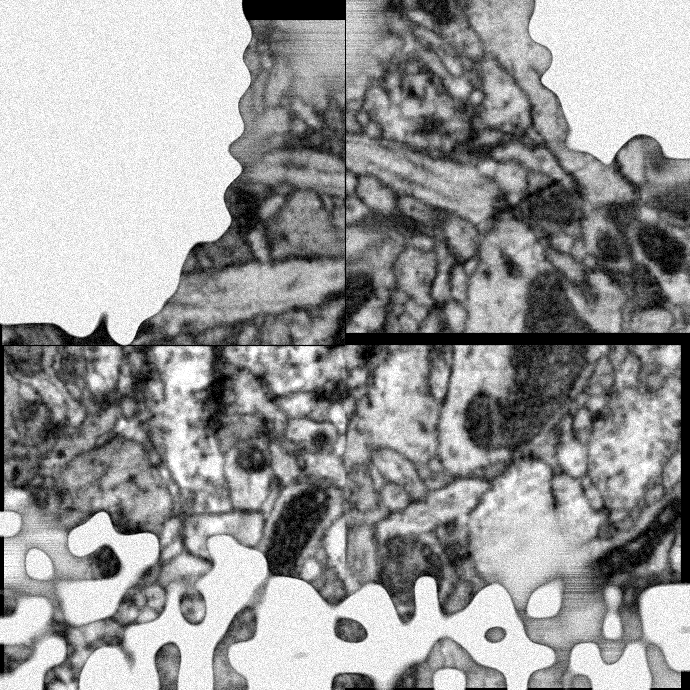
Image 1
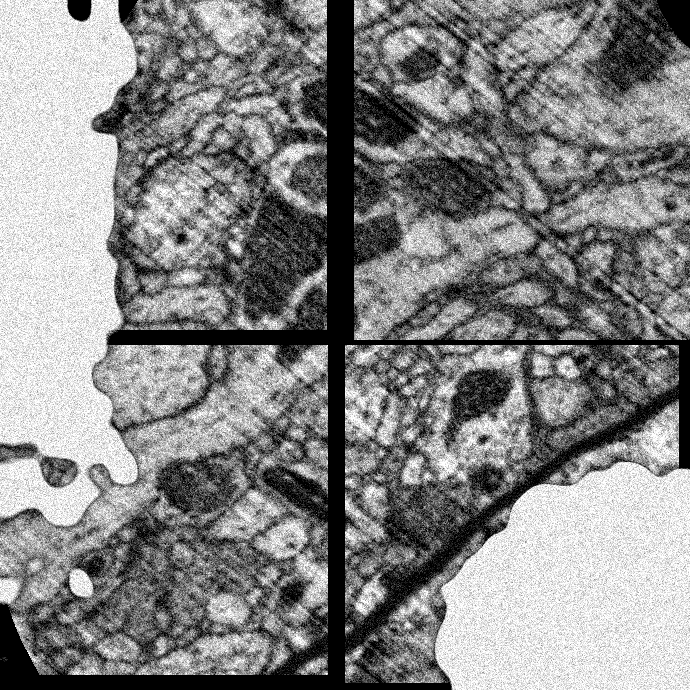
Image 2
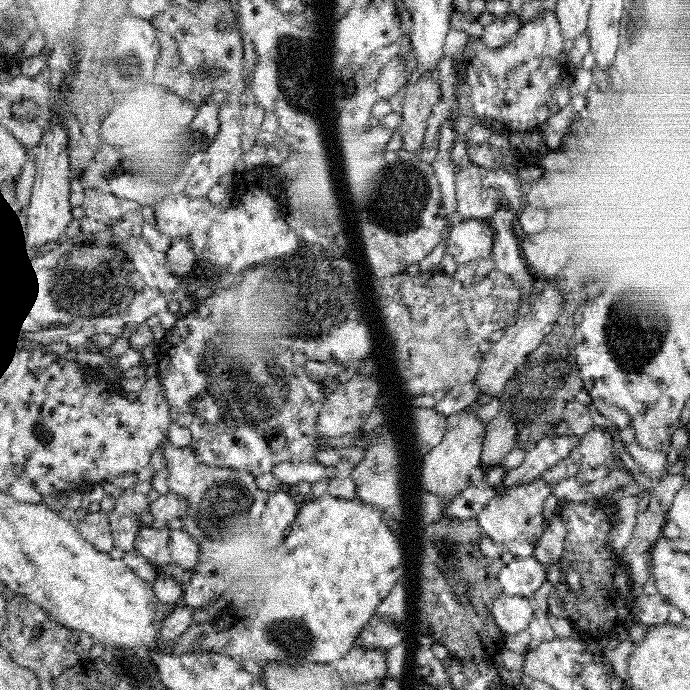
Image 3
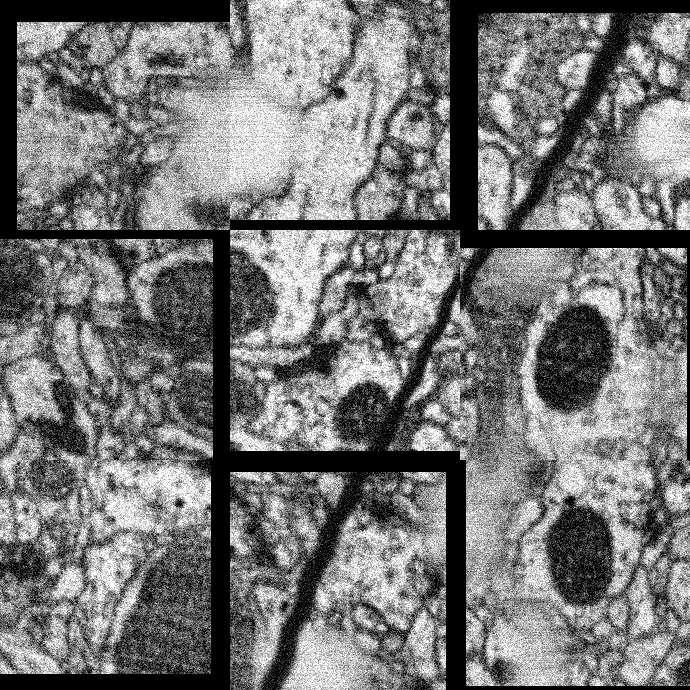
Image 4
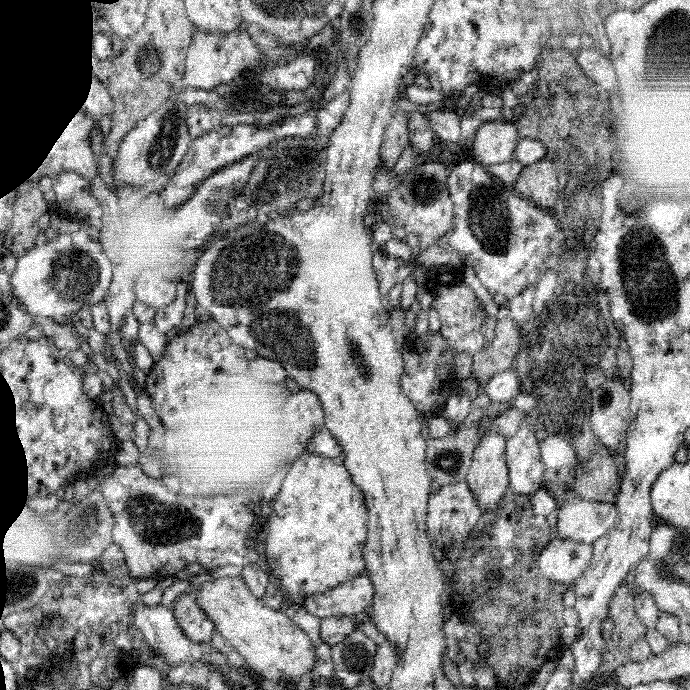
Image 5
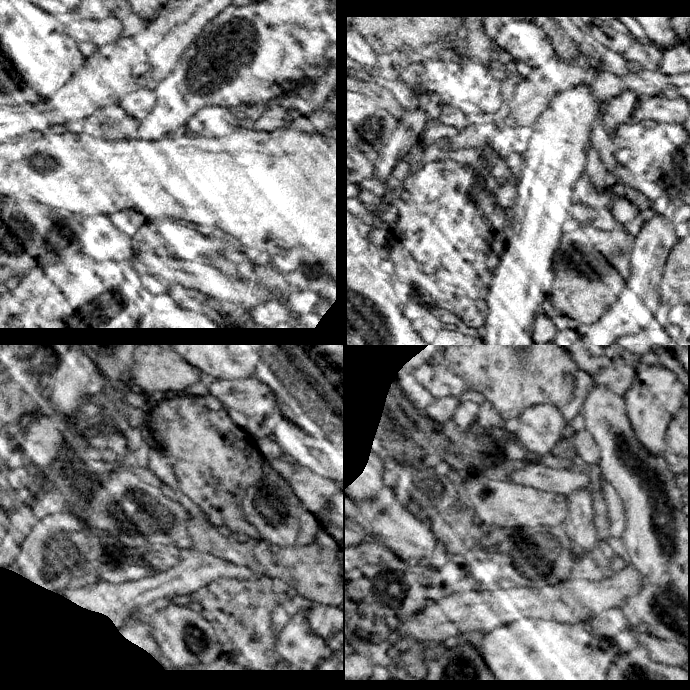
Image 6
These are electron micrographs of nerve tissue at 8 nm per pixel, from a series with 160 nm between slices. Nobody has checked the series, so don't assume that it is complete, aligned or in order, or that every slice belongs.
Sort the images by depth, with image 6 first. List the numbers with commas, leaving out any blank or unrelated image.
6, 1, 2, 5, 4, 3

